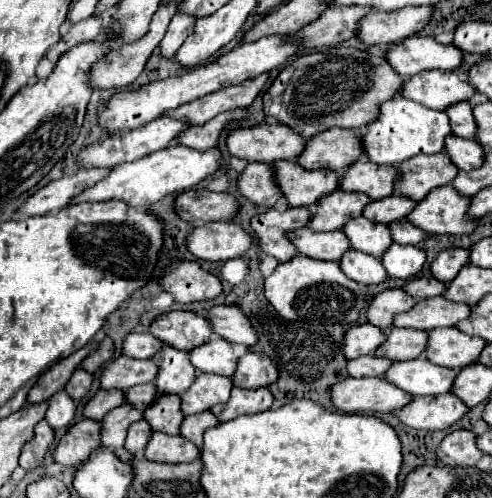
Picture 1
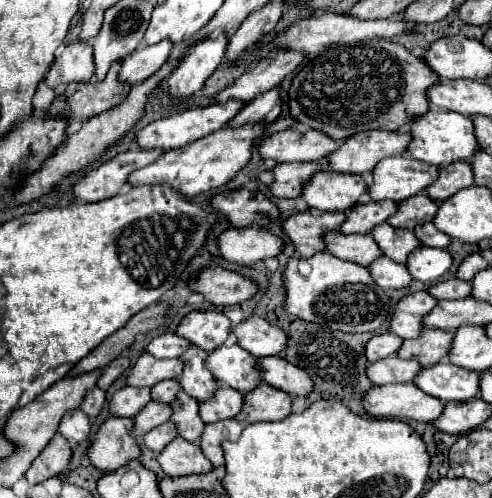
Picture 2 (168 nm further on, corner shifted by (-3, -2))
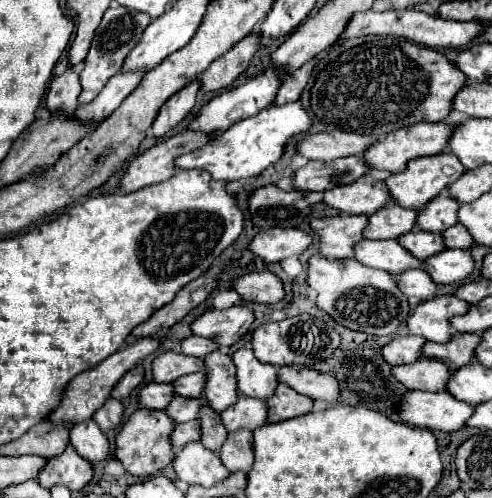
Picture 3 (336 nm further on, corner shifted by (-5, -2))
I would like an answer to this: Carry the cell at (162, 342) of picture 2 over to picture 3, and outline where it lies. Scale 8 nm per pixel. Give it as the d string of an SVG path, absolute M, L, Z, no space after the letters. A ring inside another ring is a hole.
M189 337L189 339L183 339L181 341L181 353L187 353L187 355L193 355L193 357L205 357L213 351L219 351L221 345L217 345L215 341L209 341L205 337Z

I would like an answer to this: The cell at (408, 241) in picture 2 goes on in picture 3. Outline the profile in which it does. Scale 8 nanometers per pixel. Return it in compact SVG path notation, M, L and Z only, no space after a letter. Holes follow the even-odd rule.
M423 231L407 233L407 237L399 237L399 243L423 261L429 259L431 255L437 255L443 249L447 249L445 241L443 241L443 235L441 233L429 233L429 231L425 231L425 233Z

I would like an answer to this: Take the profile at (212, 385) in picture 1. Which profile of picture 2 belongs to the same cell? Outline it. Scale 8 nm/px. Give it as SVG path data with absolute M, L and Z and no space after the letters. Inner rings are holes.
M221 385L211 399L199 403L199 417L209 421L221 421L221 419L233 419L237 415L237 409L241 409L243 393Z

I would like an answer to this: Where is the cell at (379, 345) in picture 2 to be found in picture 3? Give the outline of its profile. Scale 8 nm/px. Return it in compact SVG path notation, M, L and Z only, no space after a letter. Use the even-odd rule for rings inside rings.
M409 335L409 337L397 337L393 339L387 347L383 347L383 357L391 365L403 365L403 363L413 363L421 359L421 347L425 345L425 337L419 335Z

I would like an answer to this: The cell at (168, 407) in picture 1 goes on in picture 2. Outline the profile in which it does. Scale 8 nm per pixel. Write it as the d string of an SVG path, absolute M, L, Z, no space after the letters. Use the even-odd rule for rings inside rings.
M179 393L179 407L175 407L171 421L175 423L175 429L179 433L179 437L187 439L187 441L197 441L201 437L201 429L203 429L203 421L199 419L197 413L197 401L193 401L193 397L189 397L187 393Z

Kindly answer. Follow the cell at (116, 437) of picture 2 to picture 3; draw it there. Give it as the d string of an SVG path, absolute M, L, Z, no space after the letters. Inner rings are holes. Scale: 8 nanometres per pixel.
M139 409L121 427L121 431L117 435L115 457L123 463L123 467L131 475L141 477L141 479L151 477L153 473L165 469L175 459L175 449L173 449L173 445L169 441L173 429L175 429L175 421L167 413L153 411L153 409Z

